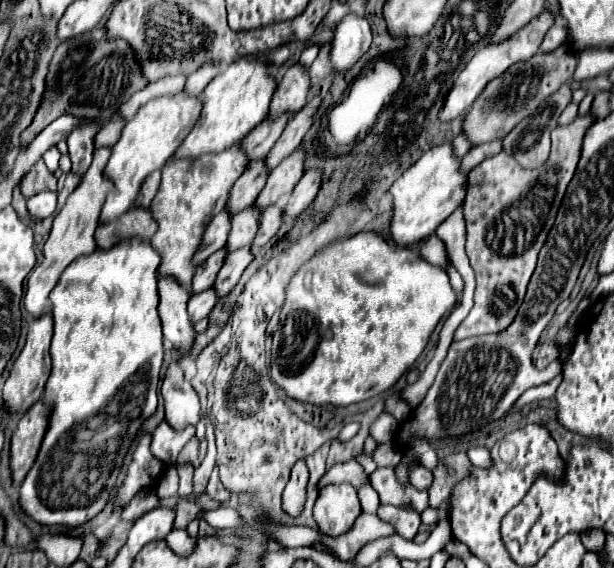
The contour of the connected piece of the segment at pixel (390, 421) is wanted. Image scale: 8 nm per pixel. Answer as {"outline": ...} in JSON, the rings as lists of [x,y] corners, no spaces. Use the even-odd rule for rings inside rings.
{"outline":[[[382,414],[372,426],[370,426],[370,434],[376,438],[376,442],[384,442],[384,440],[392,440],[394,432],[396,432],[398,422],[390,416],[390,414]]]}

